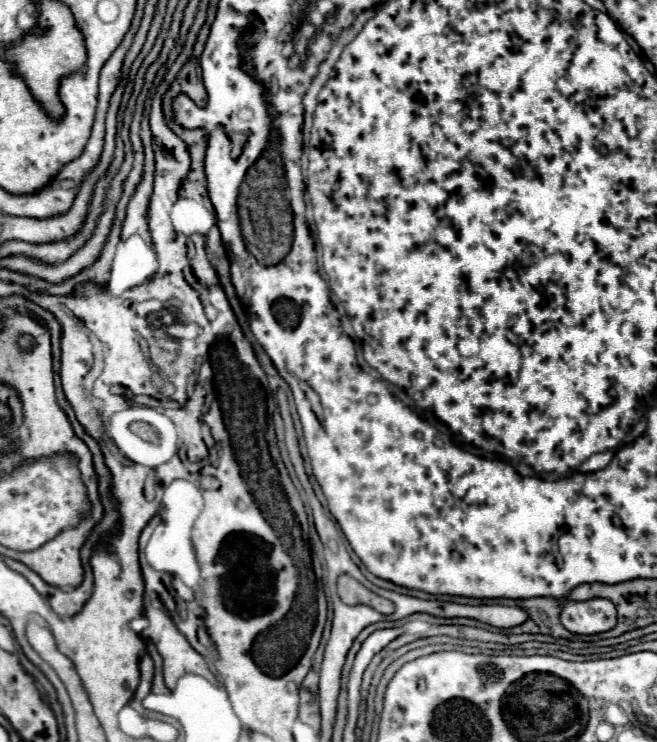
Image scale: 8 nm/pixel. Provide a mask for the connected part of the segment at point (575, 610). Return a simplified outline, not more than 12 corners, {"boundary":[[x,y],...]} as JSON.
{"boundary":[[604,598],[566,602],[560,622],[576,634],[616,626],[616,606]]}

